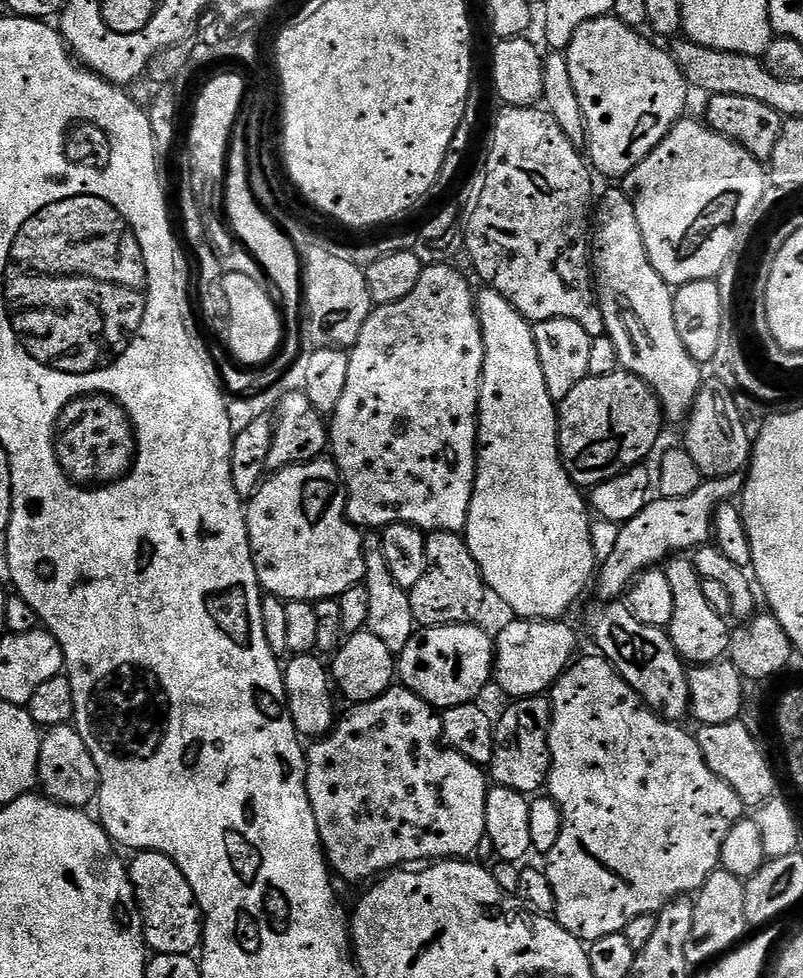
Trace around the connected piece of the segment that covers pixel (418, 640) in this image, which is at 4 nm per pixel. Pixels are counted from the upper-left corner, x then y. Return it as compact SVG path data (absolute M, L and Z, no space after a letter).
M479 623L443 624L437 628L421 627L412 633L410 642L398 653L398 680L403 687L418 694L437 710L470 704L494 676L494 640L480 629Z

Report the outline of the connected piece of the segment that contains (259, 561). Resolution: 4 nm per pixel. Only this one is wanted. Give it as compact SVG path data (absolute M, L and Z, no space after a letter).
M331 458L291 464L280 472L271 473L246 504L248 537L261 589L267 595L289 600L330 600L338 598L350 586L364 579L364 549L361 529L348 520L348 493L340 467Z

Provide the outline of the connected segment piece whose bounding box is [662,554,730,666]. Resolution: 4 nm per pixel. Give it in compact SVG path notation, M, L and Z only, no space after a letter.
M684 554L669 559L663 565L662 570L666 574L666 579L670 581L670 590L674 594L674 618L668 624L666 631L670 639L674 642L676 652L680 655L681 660L692 666L699 666L702 664L715 664L725 659L728 651L730 624L725 617L720 616L711 608L710 602L702 591L704 577L698 574L698 570L692 564L691 559Z

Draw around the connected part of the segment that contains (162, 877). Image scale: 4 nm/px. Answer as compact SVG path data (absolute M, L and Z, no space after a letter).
M137 851L133 856L136 857L128 864L128 877L136 892L136 904L144 923L144 941L156 954L193 955L197 951L195 948L199 949L204 939L204 916L194 898L194 890L190 890L190 882L186 882L182 870L178 870L178 866L174 866L174 862L166 858L166 854Z

